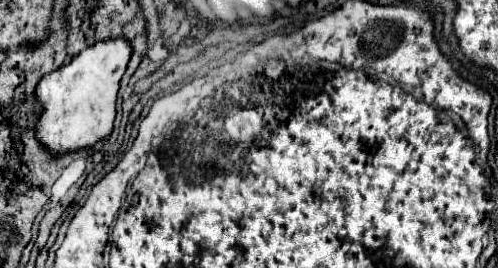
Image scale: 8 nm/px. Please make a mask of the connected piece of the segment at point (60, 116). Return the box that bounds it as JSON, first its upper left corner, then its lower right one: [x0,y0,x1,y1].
[36,38,132,154]

